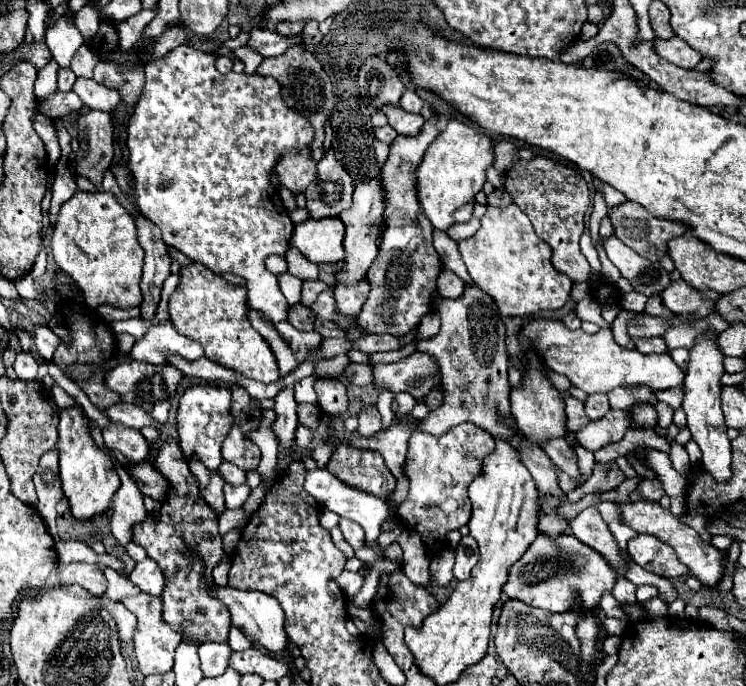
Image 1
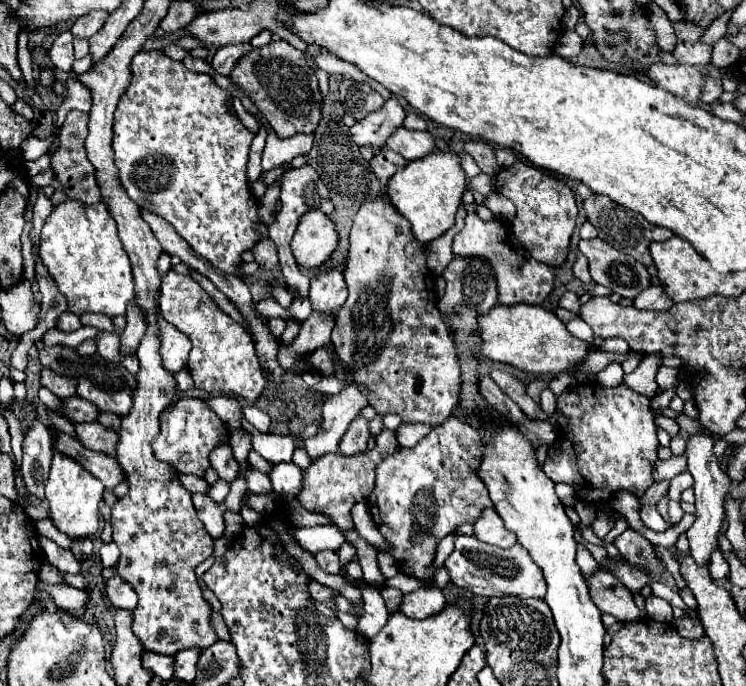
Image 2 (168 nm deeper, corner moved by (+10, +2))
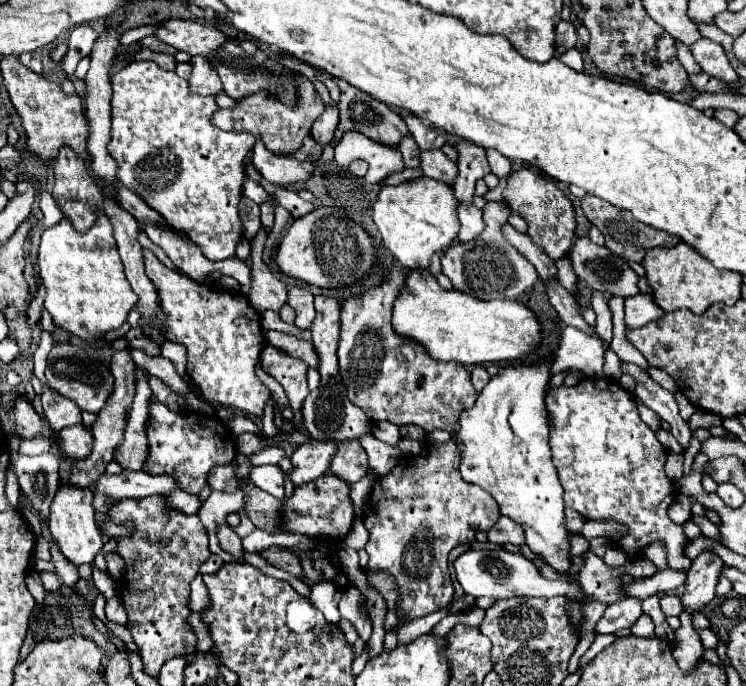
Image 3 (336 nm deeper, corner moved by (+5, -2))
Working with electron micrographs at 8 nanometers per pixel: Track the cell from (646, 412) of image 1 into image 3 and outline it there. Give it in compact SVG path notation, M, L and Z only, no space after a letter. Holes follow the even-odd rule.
M586 377L574 387L558 387L550 389L546 397L546 407L554 417L554 425L550 427L550 449L552 461L558 471L558 479L564 487L564 503L570 509L576 509L584 519L616 519L628 525L628 537L620 539L620 549L634 557L654 539L662 539L668 547L668 567L678 571L688 571L690 559L684 557L684 547L688 543L680 525L672 523L666 515L668 505L672 503L676 485L664 475L666 451L658 441L656 433L640 419L634 397L616 381L608 381L604 377Z

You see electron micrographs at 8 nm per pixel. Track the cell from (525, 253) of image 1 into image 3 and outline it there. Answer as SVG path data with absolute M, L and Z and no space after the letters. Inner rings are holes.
M458 203L458 219L460 219L460 233L458 233L456 239L462 241L462 243L472 241L486 227L486 223L482 219L482 209L478 209L474 205L462 205L462 203Z

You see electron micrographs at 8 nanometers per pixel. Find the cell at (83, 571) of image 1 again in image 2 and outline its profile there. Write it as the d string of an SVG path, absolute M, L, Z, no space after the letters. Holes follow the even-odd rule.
M43 565L41 567L41 573L39 573L39 579L45 583L45 585L51 585L51 583L61 583L61 571L53 565Z

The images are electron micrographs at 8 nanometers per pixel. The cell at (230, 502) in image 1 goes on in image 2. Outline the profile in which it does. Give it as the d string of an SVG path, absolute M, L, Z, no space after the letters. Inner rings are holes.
M179 475L179 481L189 493L207 493L207 489L209 489L205 479L195 477L195 475Z

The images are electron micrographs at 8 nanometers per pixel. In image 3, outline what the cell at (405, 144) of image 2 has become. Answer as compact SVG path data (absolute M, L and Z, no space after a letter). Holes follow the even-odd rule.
M440 149L432 151L420 151L420 169L426 177L454 183L454 177L458 175L458 167L454 161L450 161Z

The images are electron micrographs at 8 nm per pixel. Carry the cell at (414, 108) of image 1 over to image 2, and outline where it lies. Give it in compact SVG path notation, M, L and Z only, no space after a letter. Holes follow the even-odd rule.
M391 97L379 111L369 113L363 121L349 127L349 137L359 147L373 147L373 151L379 151L385 147L389 135L393 135L393 129L403 123L403 119L403 107L399 105L397 97Z

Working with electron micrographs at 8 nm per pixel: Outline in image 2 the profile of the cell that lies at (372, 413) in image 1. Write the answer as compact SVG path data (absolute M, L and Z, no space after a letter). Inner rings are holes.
M357 417L349 425L349 431L345 433L345 437L341 439L339 453L347 457L363 453L367 449L367 443L369 443L369 423L363 417Z

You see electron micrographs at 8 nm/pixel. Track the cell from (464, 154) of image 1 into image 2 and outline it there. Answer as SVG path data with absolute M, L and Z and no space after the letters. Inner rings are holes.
M439 153L407 163L401 171L397 171L385 189L385 197L389 203L411 223L413 237L419 243L429 243L441 237L455 223L455 213L461 203L461 195L465 191L465 173L461 169L457 153Z

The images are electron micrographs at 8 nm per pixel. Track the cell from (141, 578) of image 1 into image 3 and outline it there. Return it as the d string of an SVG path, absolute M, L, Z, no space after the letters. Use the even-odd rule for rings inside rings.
M112 597L112 599L106 601L106 617L108 617L110 621L116 621L116 623L126 625L126 621L128 621L128 611L124 609L120 597Z

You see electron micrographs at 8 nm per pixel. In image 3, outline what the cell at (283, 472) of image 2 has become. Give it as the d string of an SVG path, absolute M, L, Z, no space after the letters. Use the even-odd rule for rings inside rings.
M258 465L258 467L254 467L252 473L250 473L250 481L258 489L274 495L276 499L284 497L286 473L278 465Z

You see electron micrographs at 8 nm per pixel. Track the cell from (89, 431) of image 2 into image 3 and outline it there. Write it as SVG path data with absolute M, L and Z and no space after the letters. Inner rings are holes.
M76 425L76 427L62 429L58 433L58 443L60 443L60 449L68 457L82 459L82 457L88 457L92 453L94 437L92 437L92 431L88 431L84 425Z

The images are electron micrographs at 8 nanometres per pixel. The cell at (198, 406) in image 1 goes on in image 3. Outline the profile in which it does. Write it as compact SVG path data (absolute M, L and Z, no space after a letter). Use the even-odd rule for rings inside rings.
M150 401L148 423L148 457L144 469L150 473L170 473L182 481L182 491L198 495L206 485L208 471L214 465L226 465L236 457L236 441L230 441L230 429L218 421L192 411L170 411L160 401Z

